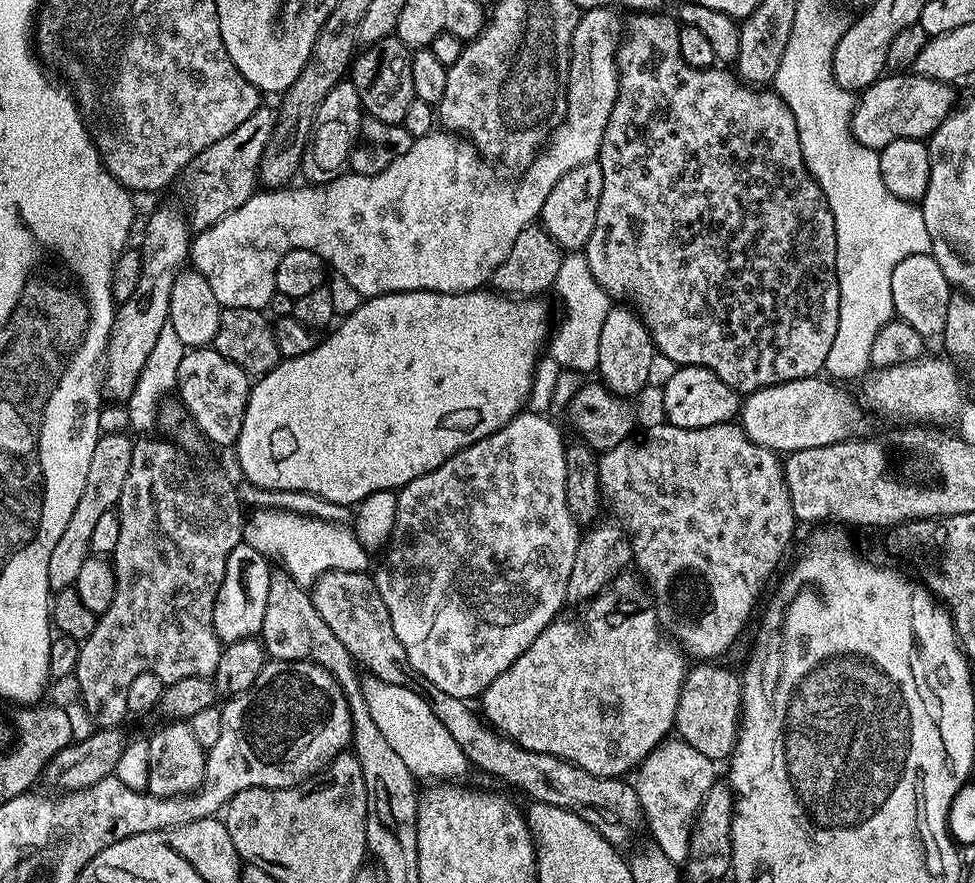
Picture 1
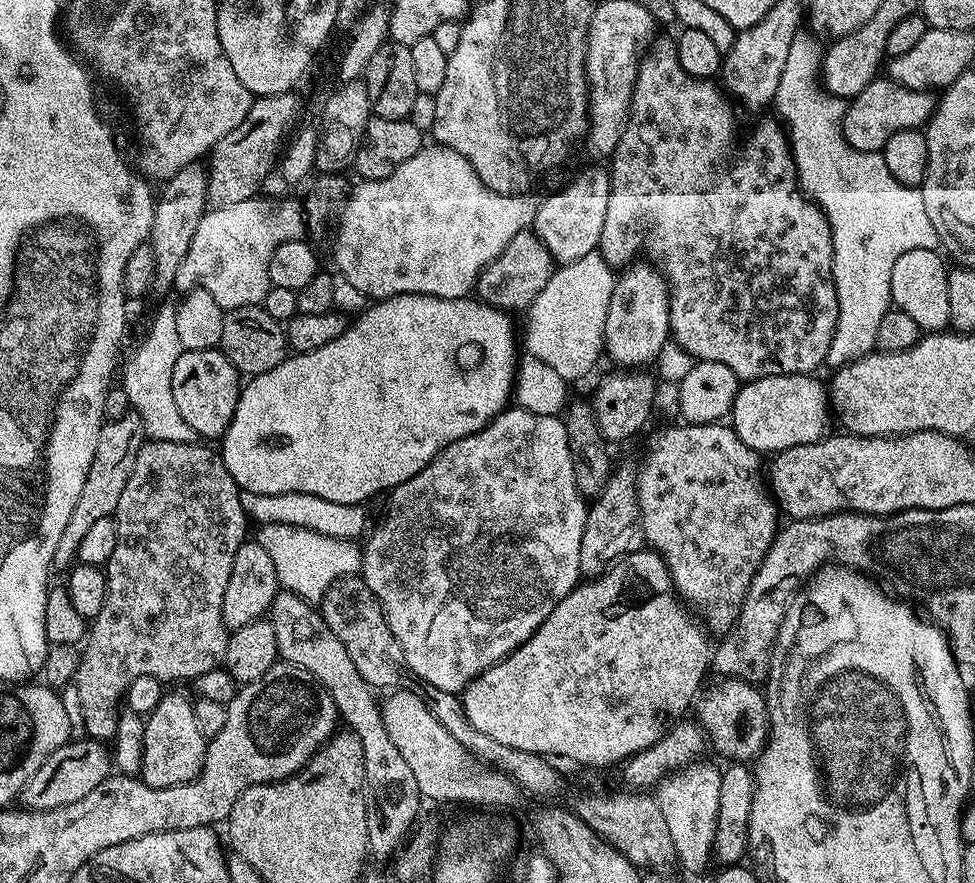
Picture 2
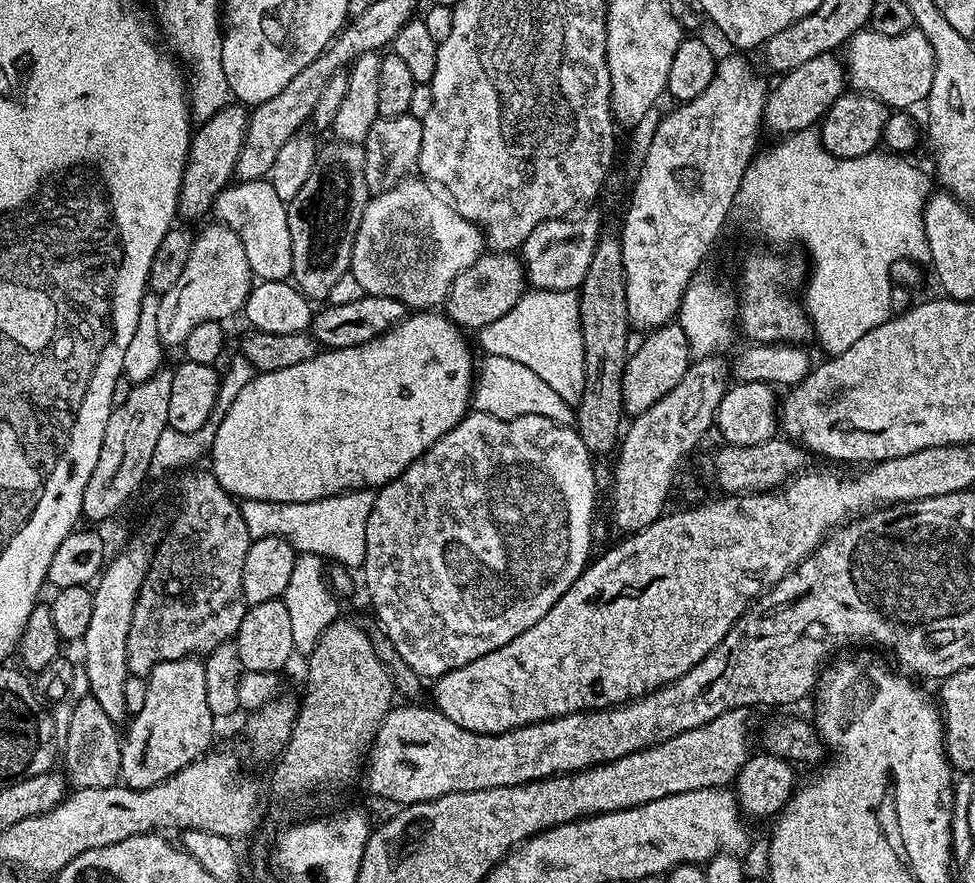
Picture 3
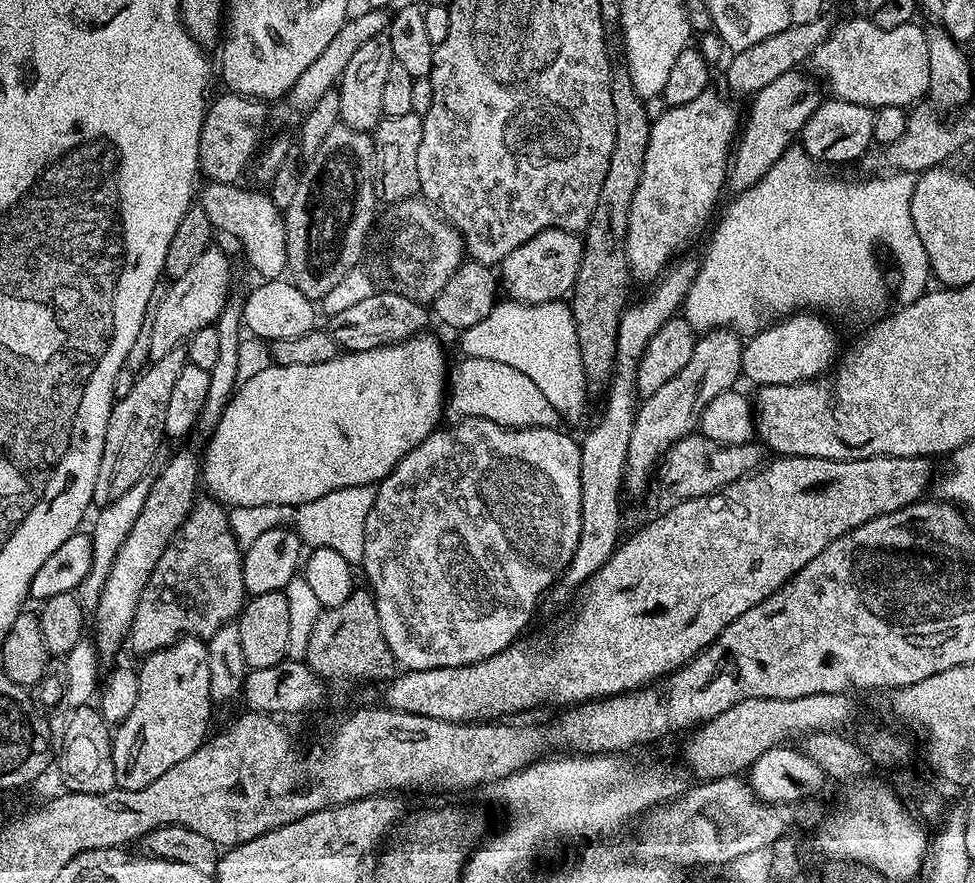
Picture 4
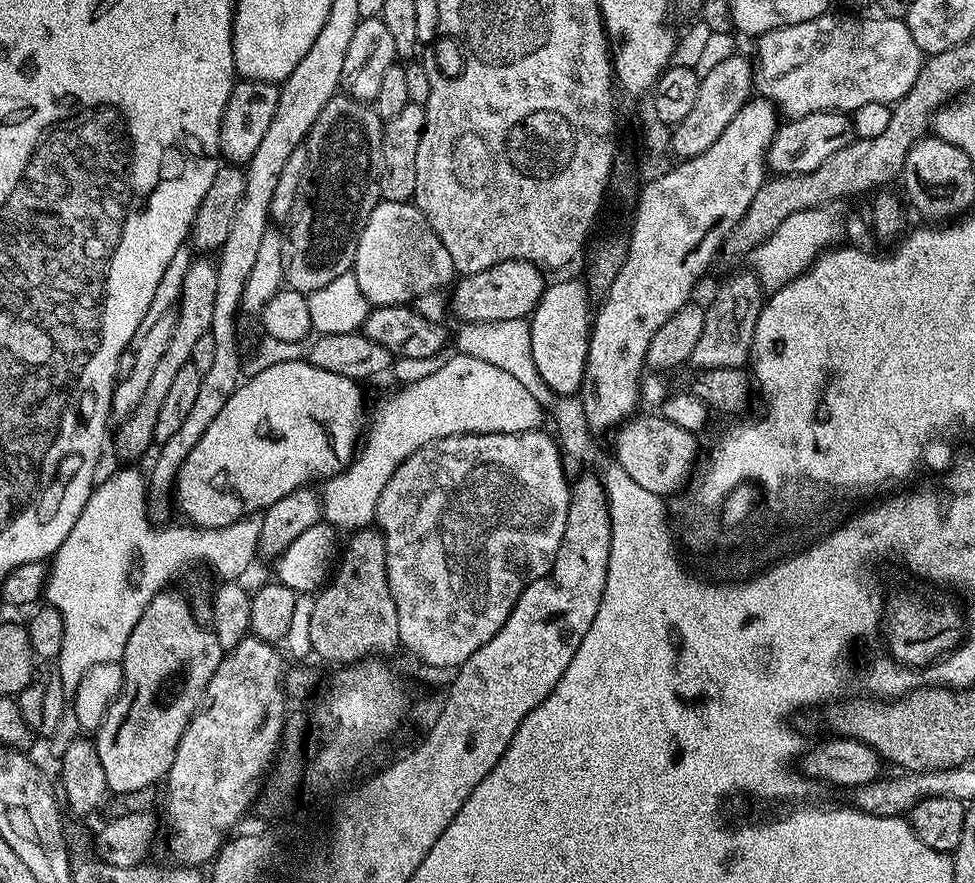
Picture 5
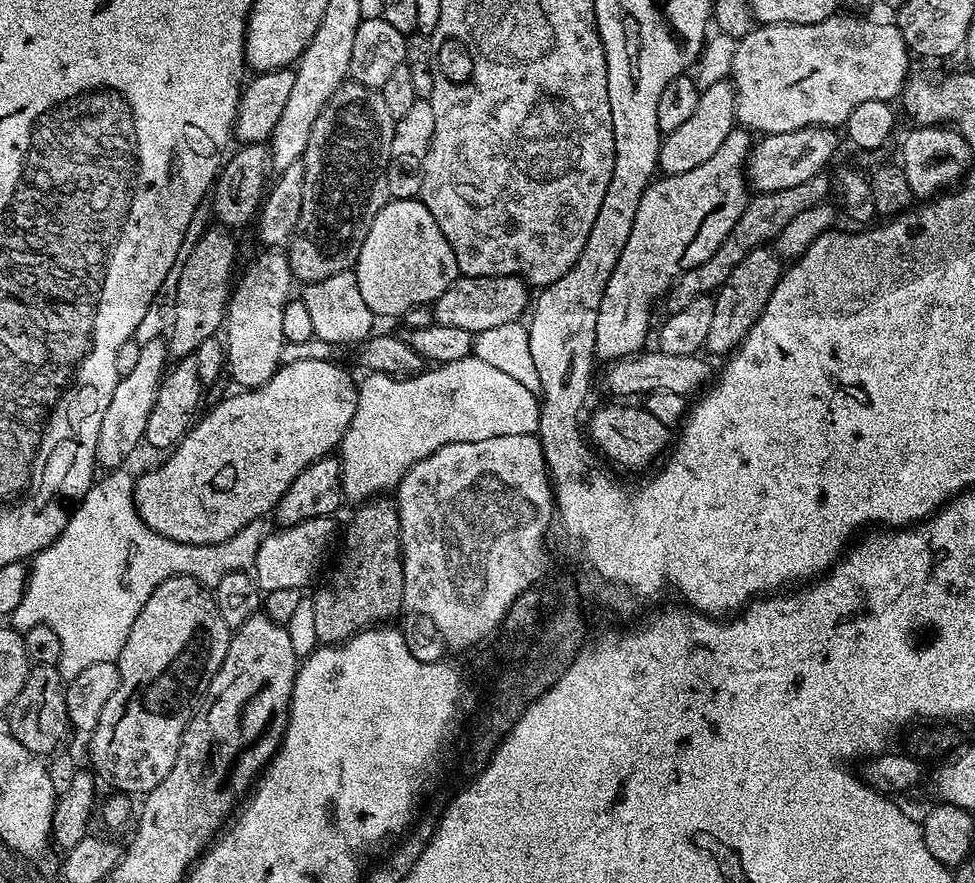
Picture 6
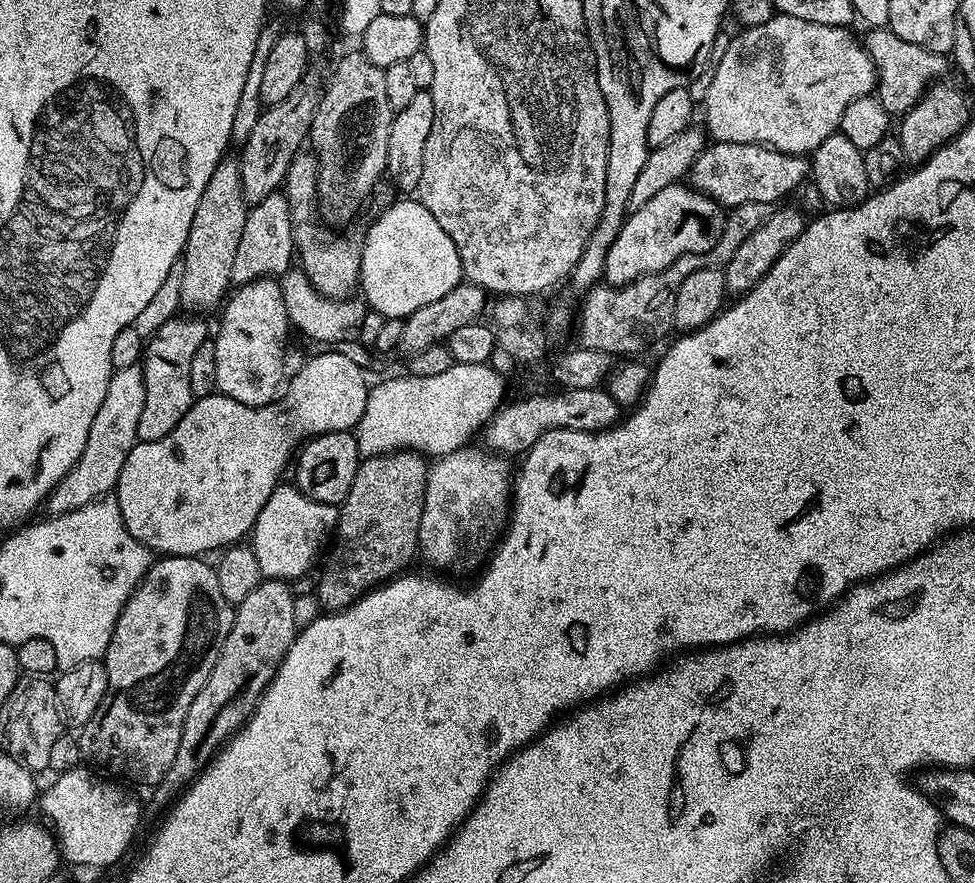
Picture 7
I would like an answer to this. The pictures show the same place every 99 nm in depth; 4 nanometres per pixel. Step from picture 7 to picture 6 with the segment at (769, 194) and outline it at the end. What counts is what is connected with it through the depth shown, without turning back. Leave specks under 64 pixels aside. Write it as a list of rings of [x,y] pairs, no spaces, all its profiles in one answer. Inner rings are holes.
[[[803,128],[802,130],[790,130],[789,132],[774,132],[764,134],[760,140],[751,145],[746,165],[746,179],[757,193],[773,192],[774,190],[786,190],[790,186],[798,186],[798,182],[806,182],[806,178],[814,178],[825,171],[824,167],[832,160],[840,140],[836,137],[836,128]]]

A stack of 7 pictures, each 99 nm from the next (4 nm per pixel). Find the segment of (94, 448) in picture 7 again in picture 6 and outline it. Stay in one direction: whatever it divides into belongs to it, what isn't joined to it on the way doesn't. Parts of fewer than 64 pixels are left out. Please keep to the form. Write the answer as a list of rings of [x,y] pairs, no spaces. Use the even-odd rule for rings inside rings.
[[[163,339],[141,344],[137,364],[130,370],[130,374],[121,376],[114,386],[114,398],[110,398],[110,406],[106,406],[106,414],[102,414],[102,430],[98,430],[96,462],[101,469],[121,467],[125,463],[124,459],[142,444],[146,418],[150,418],[150,410],[154,410],[160,382],[164,379],[164,360],[166,361],[166,344]]]

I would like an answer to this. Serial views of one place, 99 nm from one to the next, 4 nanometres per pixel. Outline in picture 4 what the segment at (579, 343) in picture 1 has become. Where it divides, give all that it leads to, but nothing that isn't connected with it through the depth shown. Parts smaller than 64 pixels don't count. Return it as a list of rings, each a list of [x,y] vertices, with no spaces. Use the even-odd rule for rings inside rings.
[[[511,300],[504,302],[494,305],[491,312],[474,326],[463,329],[460,340],[462,354],[513,366],[534,382],[565,423],[576,423],[584,412],[590,386],[571,307],[562,300],[540,304],[521,304]]]

